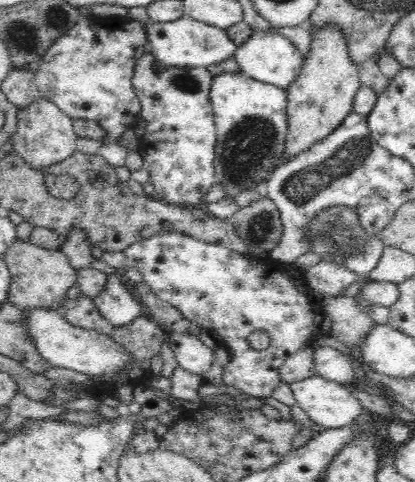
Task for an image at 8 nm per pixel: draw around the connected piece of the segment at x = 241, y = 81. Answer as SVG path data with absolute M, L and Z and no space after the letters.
M229 71L223 75L217 75L213 79L211 87L211 105L213 105L213 115L217 123L217 159L215 159L215 175L217 181L223 181L227 195L235 197L239 191L245 189L255 189L257 183L263 179L269 179L273 169L279 165L275 163L279 155L285 153L285 139L287 139L287 91L269 85L257 79L251 79L249 75L243 75L241 71Z

